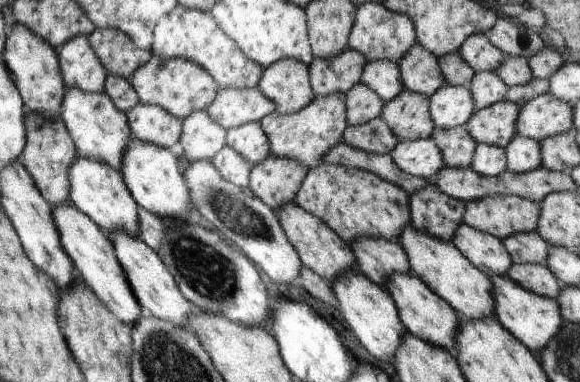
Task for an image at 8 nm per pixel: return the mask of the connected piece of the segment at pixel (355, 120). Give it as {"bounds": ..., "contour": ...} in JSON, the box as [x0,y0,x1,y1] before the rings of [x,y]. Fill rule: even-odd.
{"bounds":[345,82,384,126],"contour":[[[363,82],[345,94],[347,106],[347,123],[349,126],[360,126],[380,117],[384,108],[384,101]]]}

